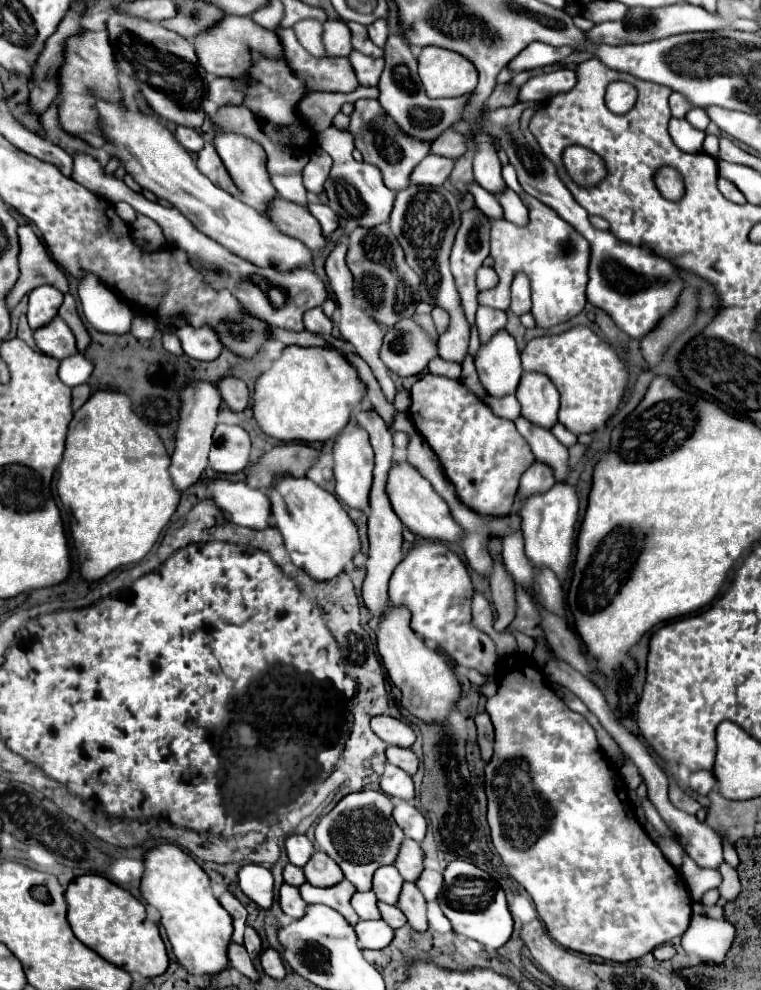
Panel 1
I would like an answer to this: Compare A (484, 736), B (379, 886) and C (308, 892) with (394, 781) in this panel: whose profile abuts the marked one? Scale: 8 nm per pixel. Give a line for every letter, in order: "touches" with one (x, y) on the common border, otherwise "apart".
A: apart
B: apart
C: apart

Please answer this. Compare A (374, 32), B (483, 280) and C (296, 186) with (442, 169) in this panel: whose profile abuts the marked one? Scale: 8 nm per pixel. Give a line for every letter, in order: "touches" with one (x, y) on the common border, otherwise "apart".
A: apart
B: apart
C: apart

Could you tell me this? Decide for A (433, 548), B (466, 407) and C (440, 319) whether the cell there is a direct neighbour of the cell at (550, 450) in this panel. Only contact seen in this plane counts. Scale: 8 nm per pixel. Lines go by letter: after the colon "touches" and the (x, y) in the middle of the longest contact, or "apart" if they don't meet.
A: apart
B: touches (524, 439)
C: apart

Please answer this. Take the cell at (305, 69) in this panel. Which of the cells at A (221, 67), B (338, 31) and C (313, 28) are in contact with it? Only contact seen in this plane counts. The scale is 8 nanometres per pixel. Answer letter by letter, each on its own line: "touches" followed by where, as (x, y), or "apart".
A: touches (281, 43)
B: touches (335, 57)
C: touches (305, 47)

